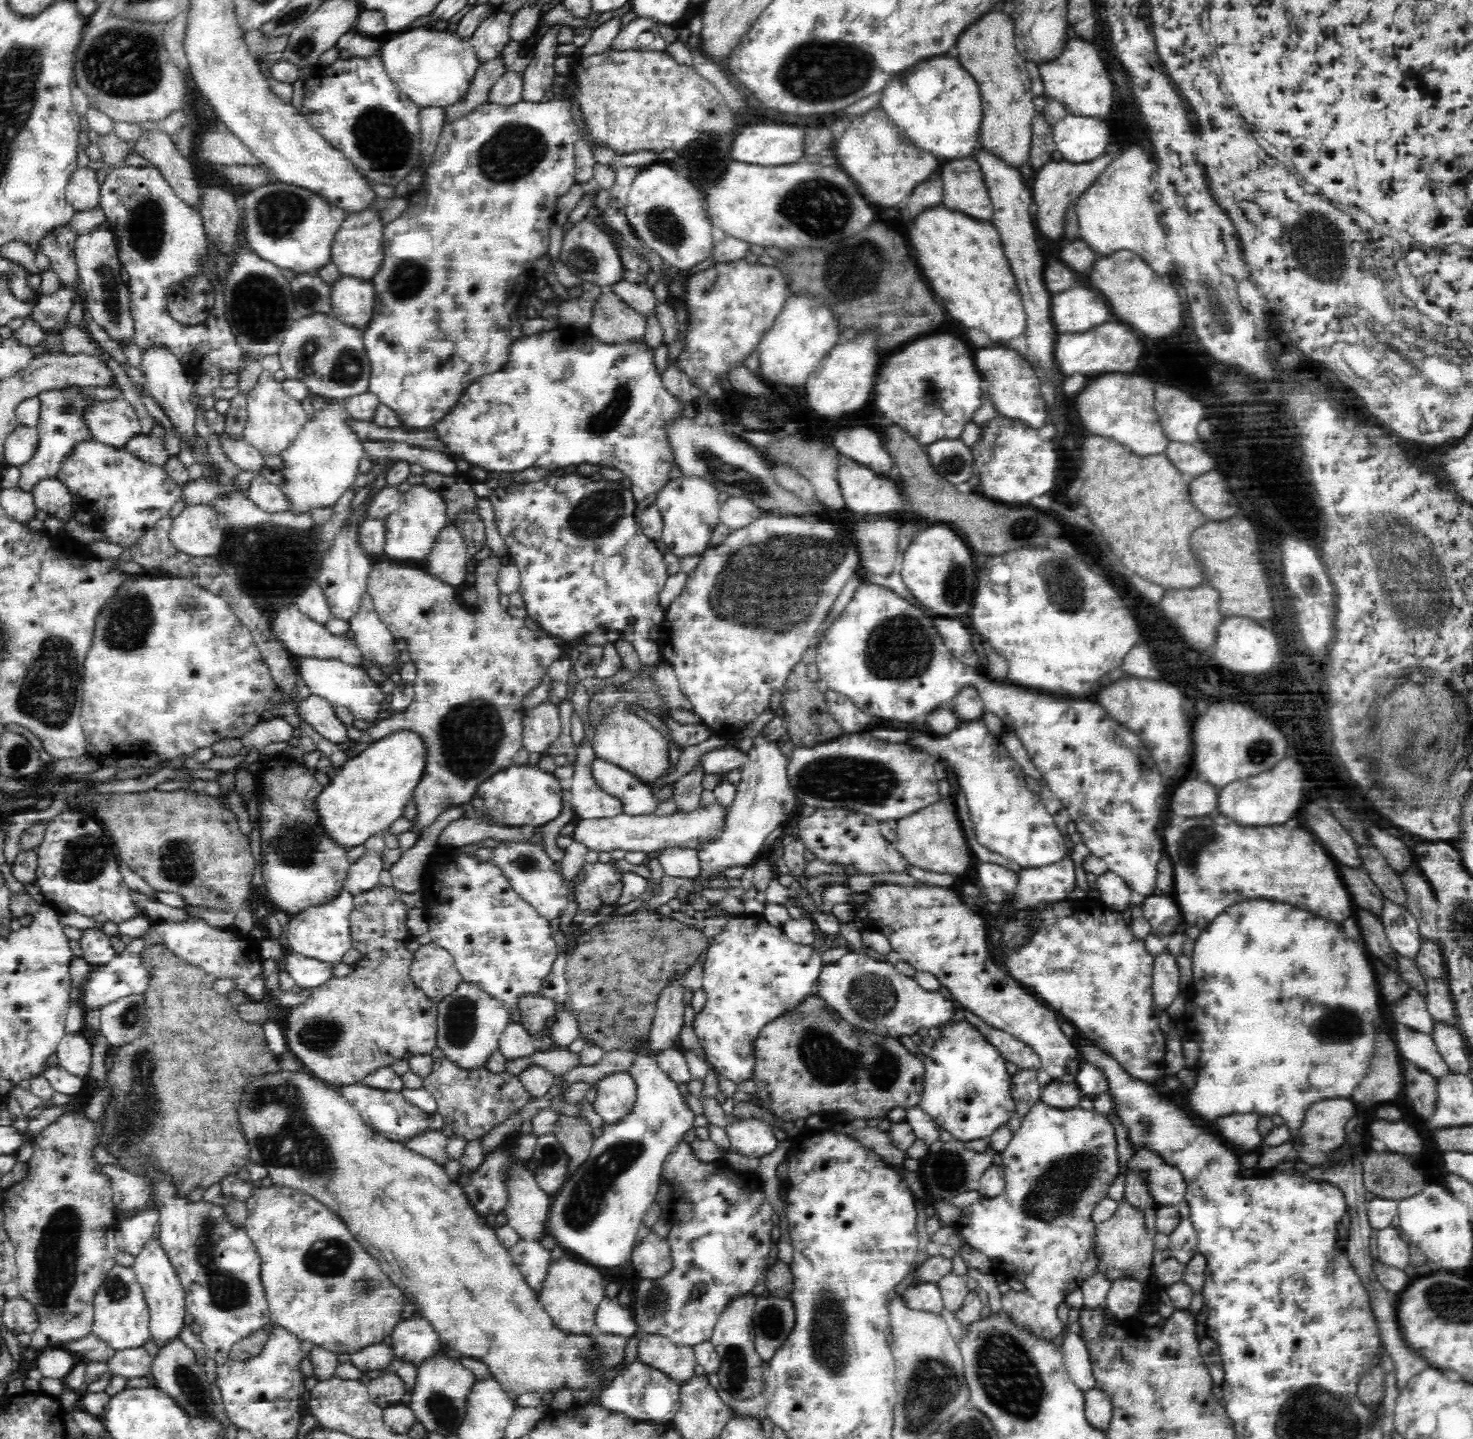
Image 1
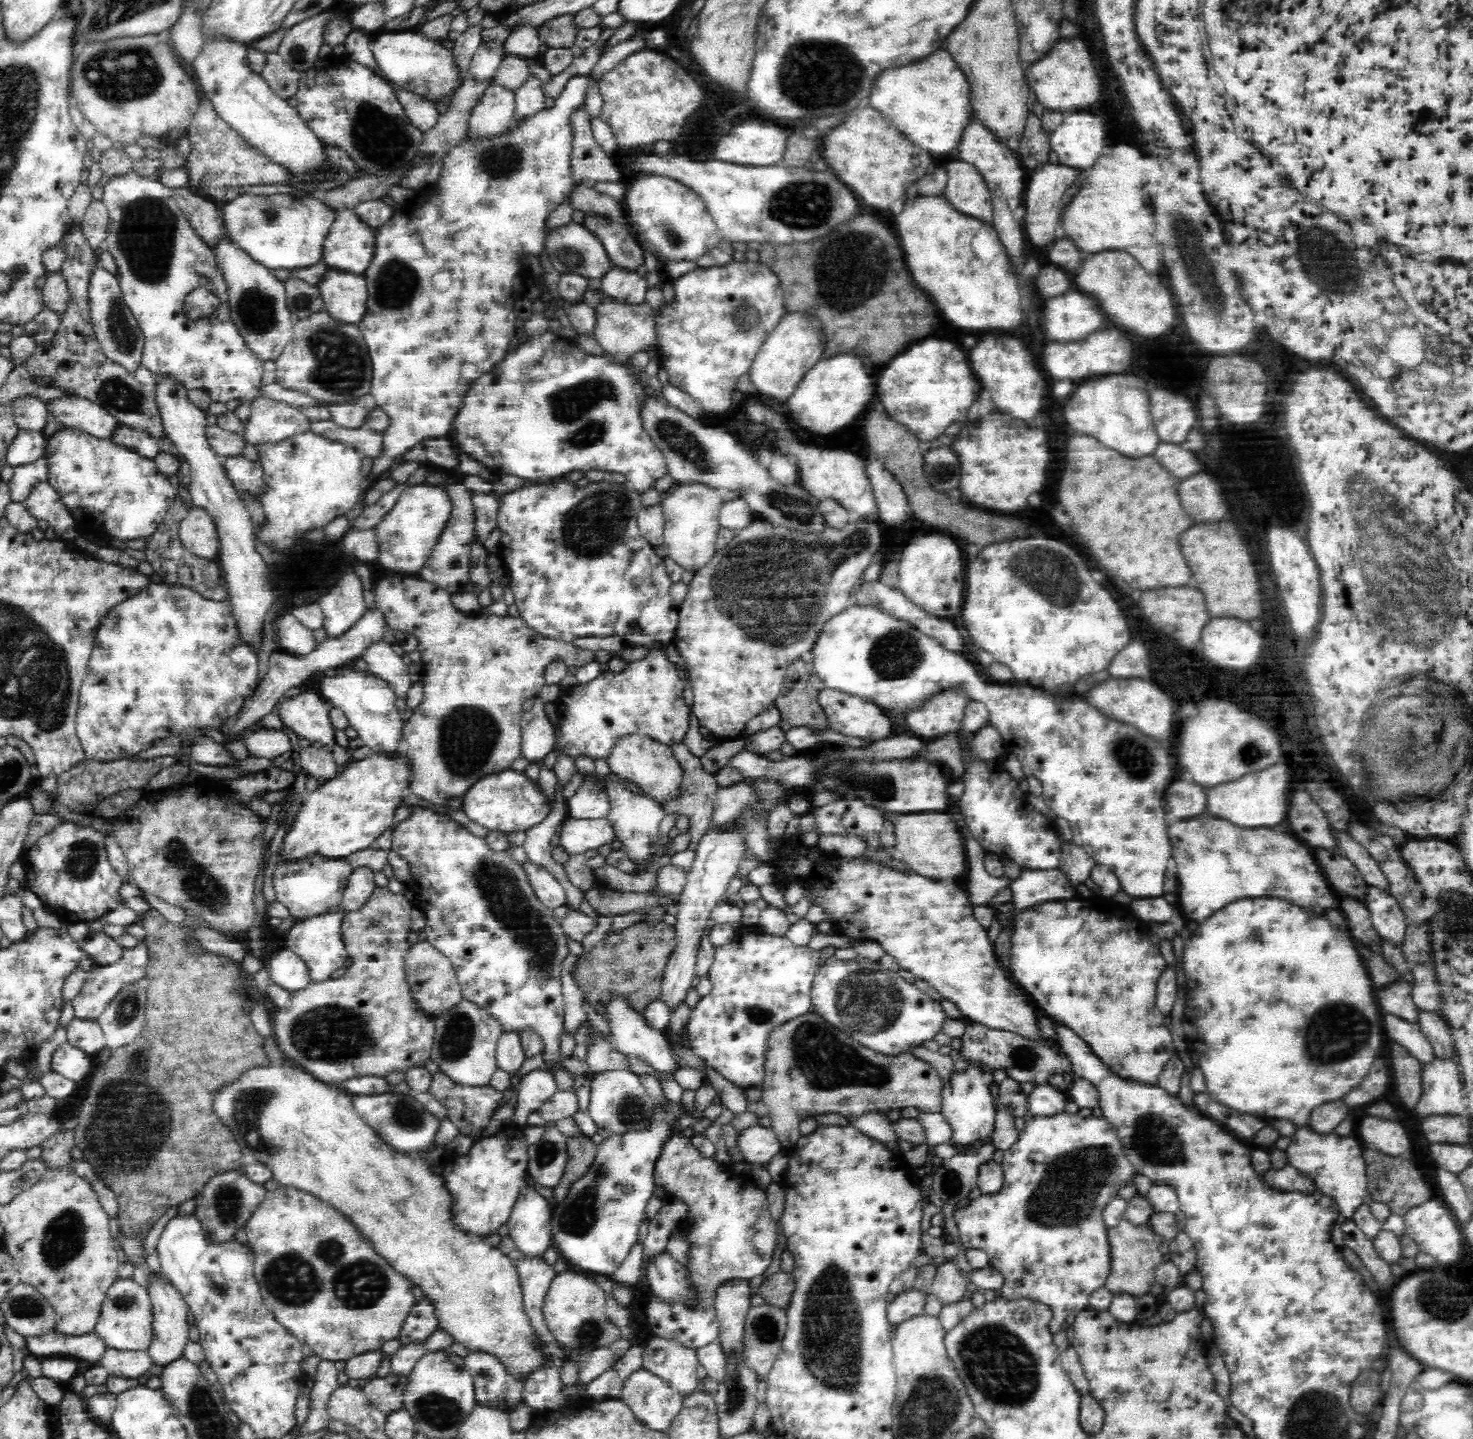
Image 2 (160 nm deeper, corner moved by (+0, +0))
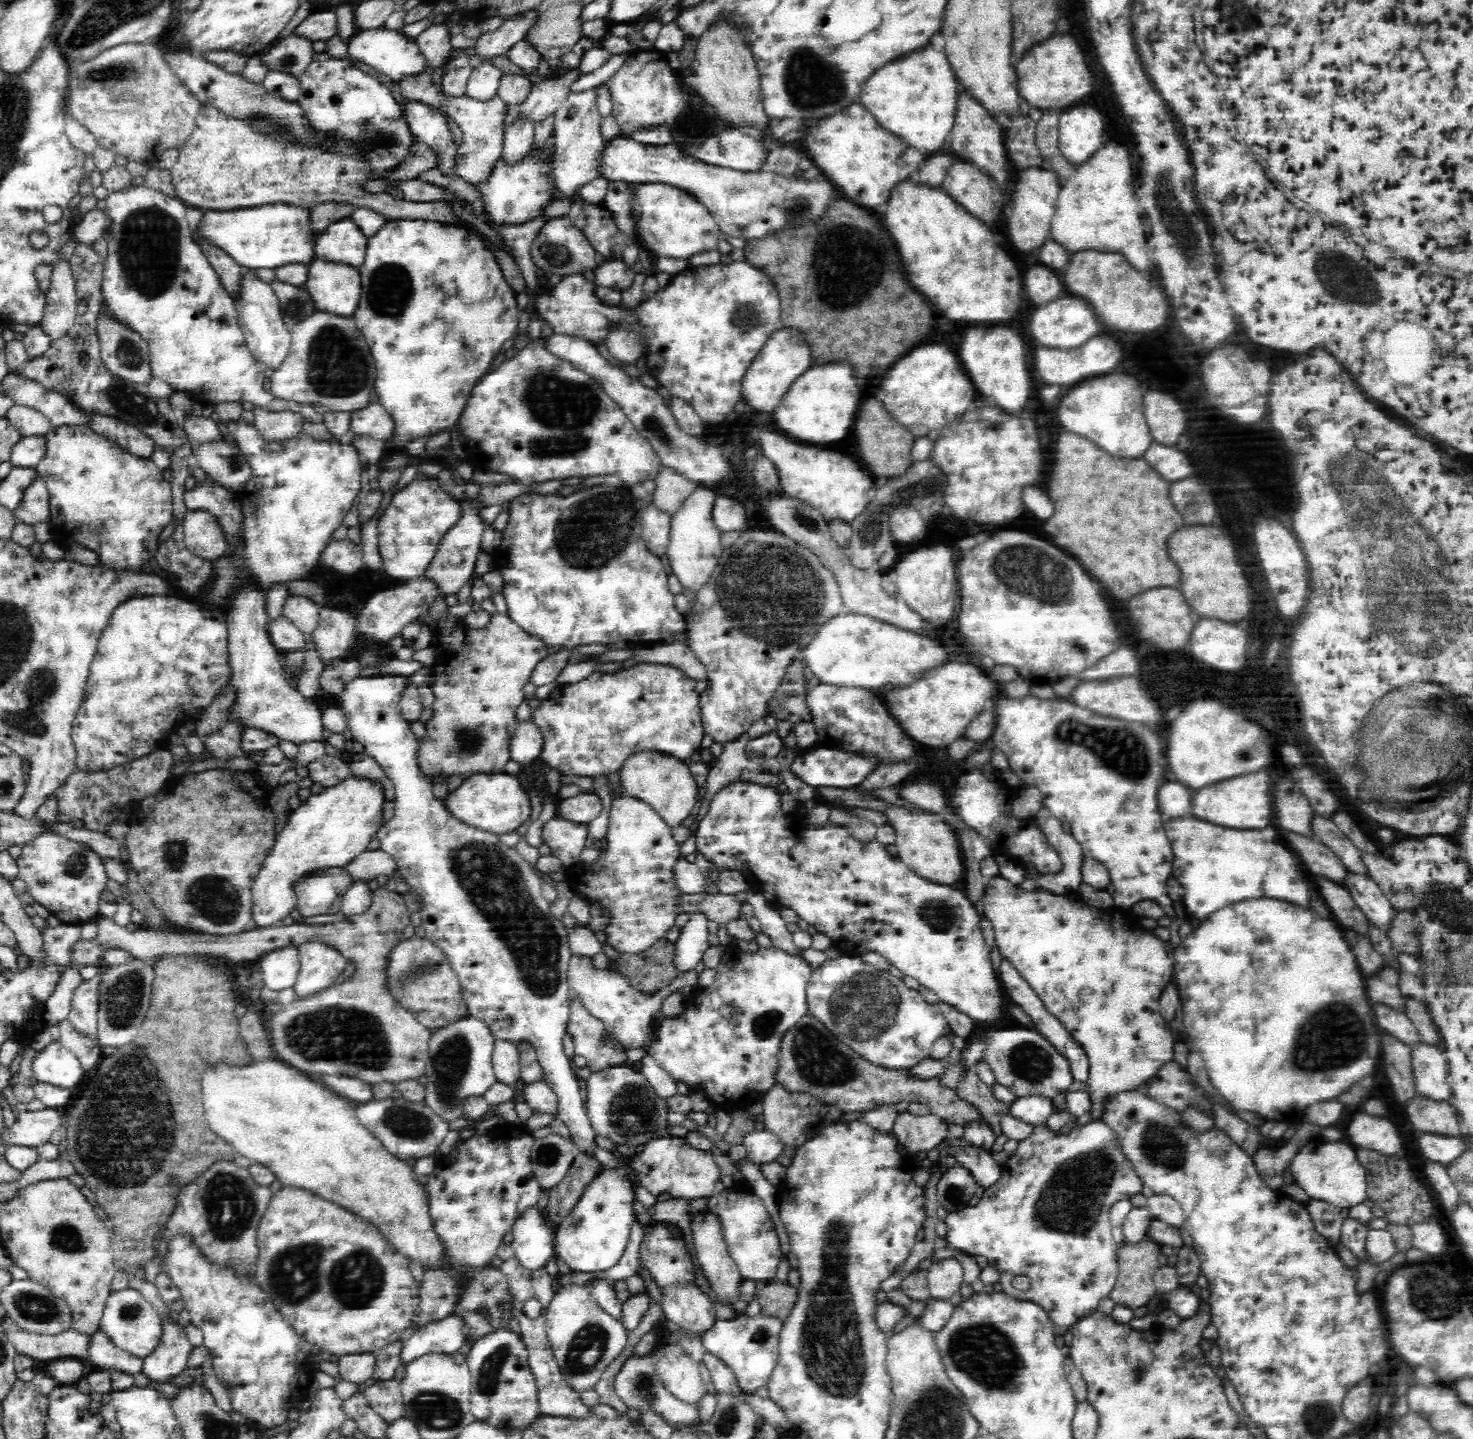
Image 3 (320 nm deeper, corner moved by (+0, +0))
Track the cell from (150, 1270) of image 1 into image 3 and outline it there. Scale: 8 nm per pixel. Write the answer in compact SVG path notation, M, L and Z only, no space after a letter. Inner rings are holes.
M176 1317L174 1322L167 1322L163 1320L164 1334L153 1354L150 1354L148 1358L144 1358L141 1373L145 1375L151 1382L151 1386L156 1383L170 1384L174 1377L179 1377L182 1372L188 1368L188 1360L192 1353L193 1346L188 1341L186 1336L185 1327L177 1324Z

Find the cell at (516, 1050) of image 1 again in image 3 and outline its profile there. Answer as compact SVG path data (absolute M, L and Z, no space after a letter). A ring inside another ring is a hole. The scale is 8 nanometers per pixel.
M496 1039L492 1050L494 1077L511 1087L519 1081L519 1054L517 1045L508 1039Z

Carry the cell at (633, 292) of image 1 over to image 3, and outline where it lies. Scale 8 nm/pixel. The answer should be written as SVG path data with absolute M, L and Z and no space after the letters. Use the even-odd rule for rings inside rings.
M599 259L596 269L593 269L594 283L598 287L608 287L620 291L630 288L635 272L622 259Z

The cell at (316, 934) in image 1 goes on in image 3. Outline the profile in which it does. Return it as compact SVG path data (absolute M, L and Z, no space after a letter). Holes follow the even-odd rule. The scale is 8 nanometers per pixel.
M308 941L298 946L301 967L293 990L296 1000L312 998L335 985L348 962L332 946L320 941Z

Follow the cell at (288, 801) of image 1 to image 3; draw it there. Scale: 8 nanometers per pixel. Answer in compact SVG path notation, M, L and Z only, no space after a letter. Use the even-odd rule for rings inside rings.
M343 868L318 870L294 886L296 909L304 917L340 913L344 894L352 884Z

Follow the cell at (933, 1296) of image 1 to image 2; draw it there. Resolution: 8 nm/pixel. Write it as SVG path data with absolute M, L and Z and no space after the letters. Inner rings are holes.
M912 1288L896 1295L886 1306L888 1323L894 1328L916 1315L921 1315L924 1310L924 1300L926 1300L926 1293Z

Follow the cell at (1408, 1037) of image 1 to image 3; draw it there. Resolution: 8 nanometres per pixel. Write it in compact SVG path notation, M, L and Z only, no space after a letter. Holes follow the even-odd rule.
M1380 1002L1371 1003L1371 1009L1379 1030L1390 1033L1394 1038L1401 1040L1408 1046L1414 1046L1421 1041L1418 1031L1404 1011L1396 1010Z

